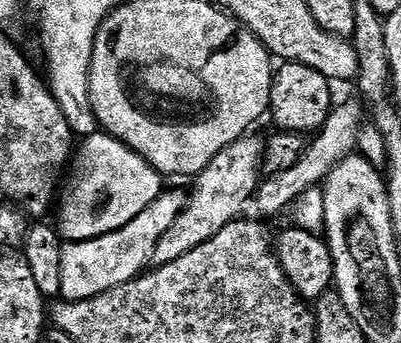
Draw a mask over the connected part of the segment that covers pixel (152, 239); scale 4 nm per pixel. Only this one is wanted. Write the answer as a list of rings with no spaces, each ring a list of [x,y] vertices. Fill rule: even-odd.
[[[163,190],[162,196],[140,217],[128,221],[119,231],[102,235],[98,239],[86,239],[82,243],[67,242],[62,248],[62,294],[63,300],[91,299],[105,291],[129,283],[147,270],[153,250],[172,223],[186,207],[187,192]]]

